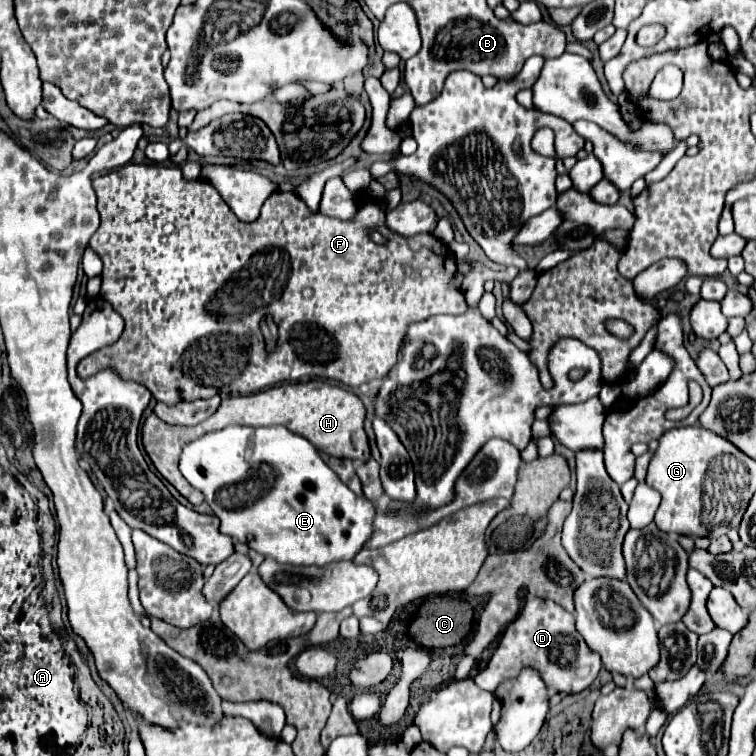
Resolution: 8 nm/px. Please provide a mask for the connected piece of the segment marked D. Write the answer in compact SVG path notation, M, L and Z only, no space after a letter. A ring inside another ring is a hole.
M533 598L527 600L519 610L517 618L507 624L487 668L475 674L473 680L479 688L493 692L503 678L513 678L515 674L519 674L523 666L531 666L539 670L541 678L547 682L547 686L553 692L571 694L591 686L591 682L597 678L597 672L601 668L601 658L597 652L593 652L587 646L583 636L575 630L573 614L565 612L561 606L557 606L551 600Z

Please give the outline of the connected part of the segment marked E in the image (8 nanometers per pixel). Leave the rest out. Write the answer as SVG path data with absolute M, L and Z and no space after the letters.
M227 426L209 432L183 448L179 470L193 488L203 492L205 502L221 520L219 530L223 534L237 538L263 556L275 558L279 564L325 566L339 560L353 560L371 540L375 506L365 496L351 492L321 460L317 448L285 426Z

